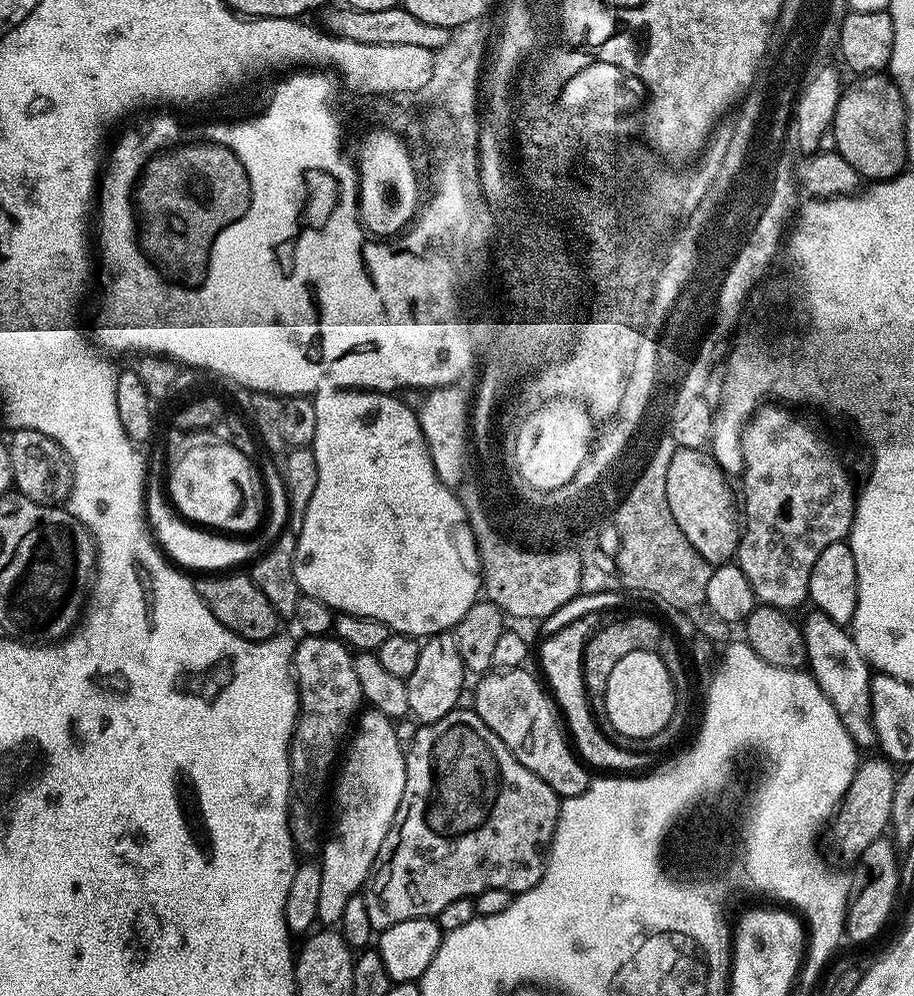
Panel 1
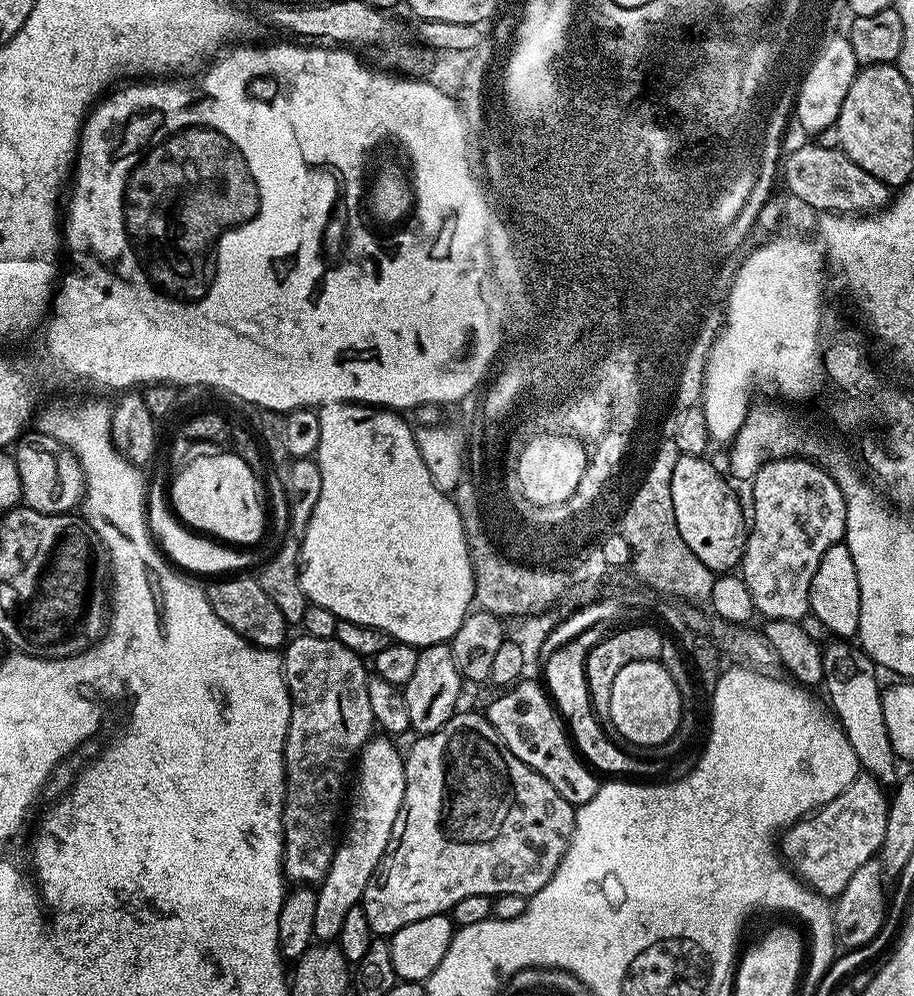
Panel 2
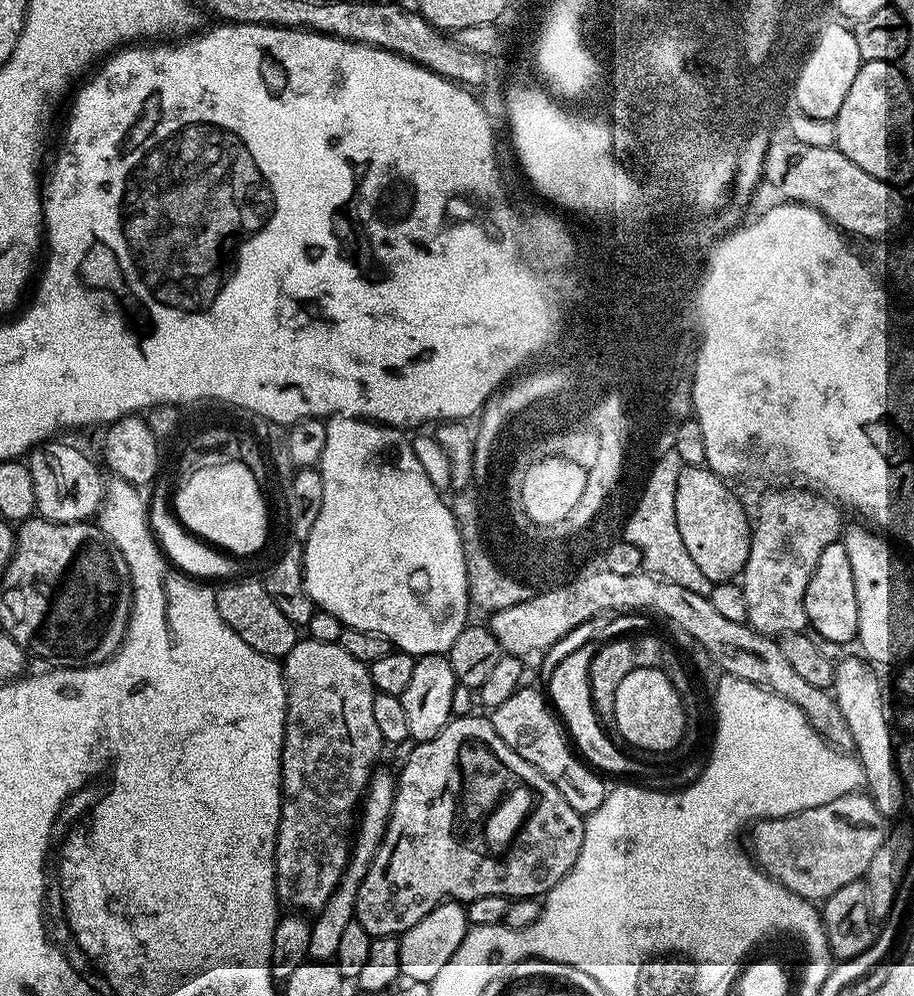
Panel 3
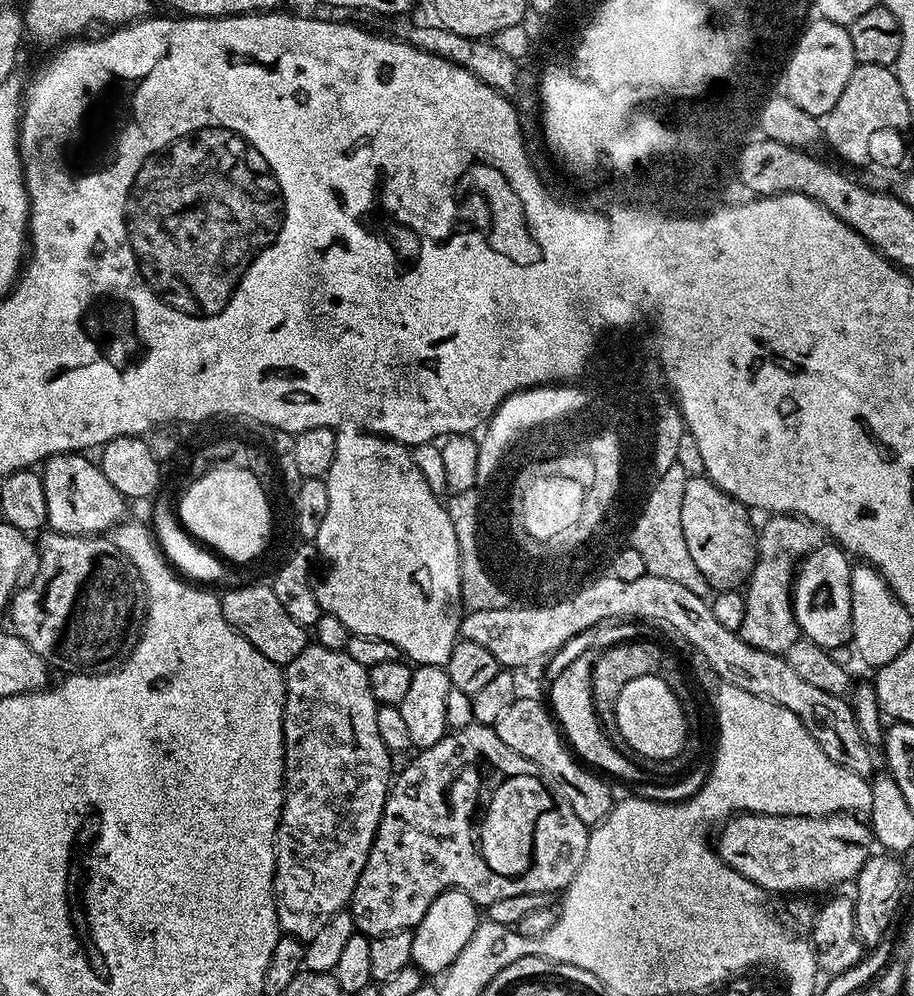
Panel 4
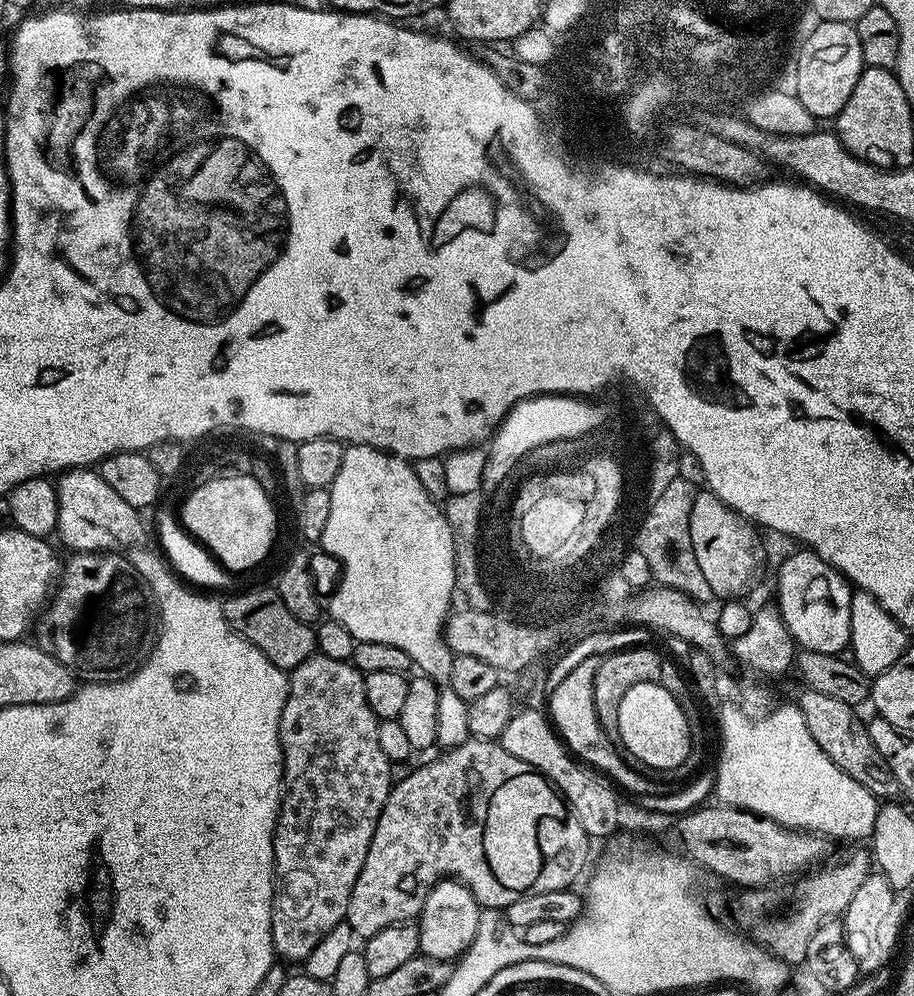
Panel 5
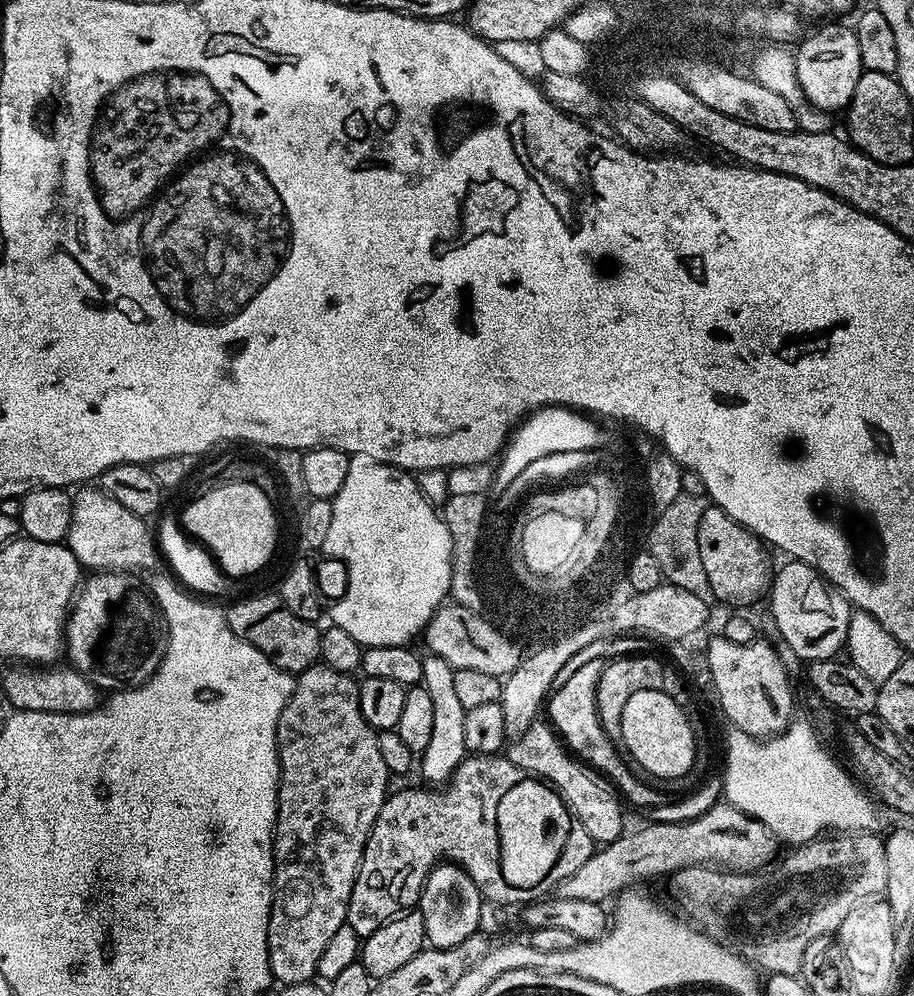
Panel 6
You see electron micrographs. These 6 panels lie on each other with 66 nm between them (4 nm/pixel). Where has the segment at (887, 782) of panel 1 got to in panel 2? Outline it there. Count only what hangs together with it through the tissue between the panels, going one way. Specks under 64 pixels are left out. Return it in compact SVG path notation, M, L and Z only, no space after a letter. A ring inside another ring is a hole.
M857 774L854 782L842 790L830 802L826 802L815 812L799 819L794 824L783 829L778 840L778 848L798 879L807 884L814 892L819 892L825 898L835 898L840 891L854 878L858 866L866 866L879 853L882 838L886 838L886 818L890 800L886 795L885 785L867 774Z

